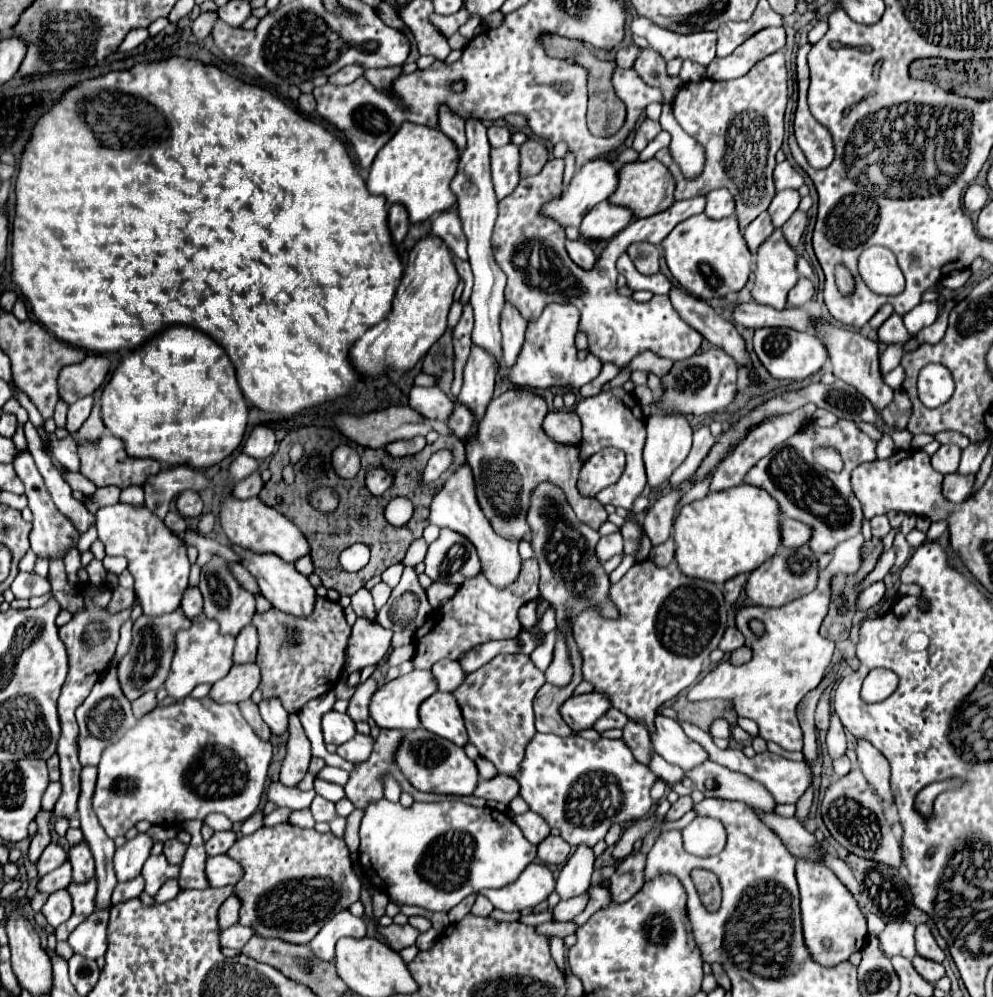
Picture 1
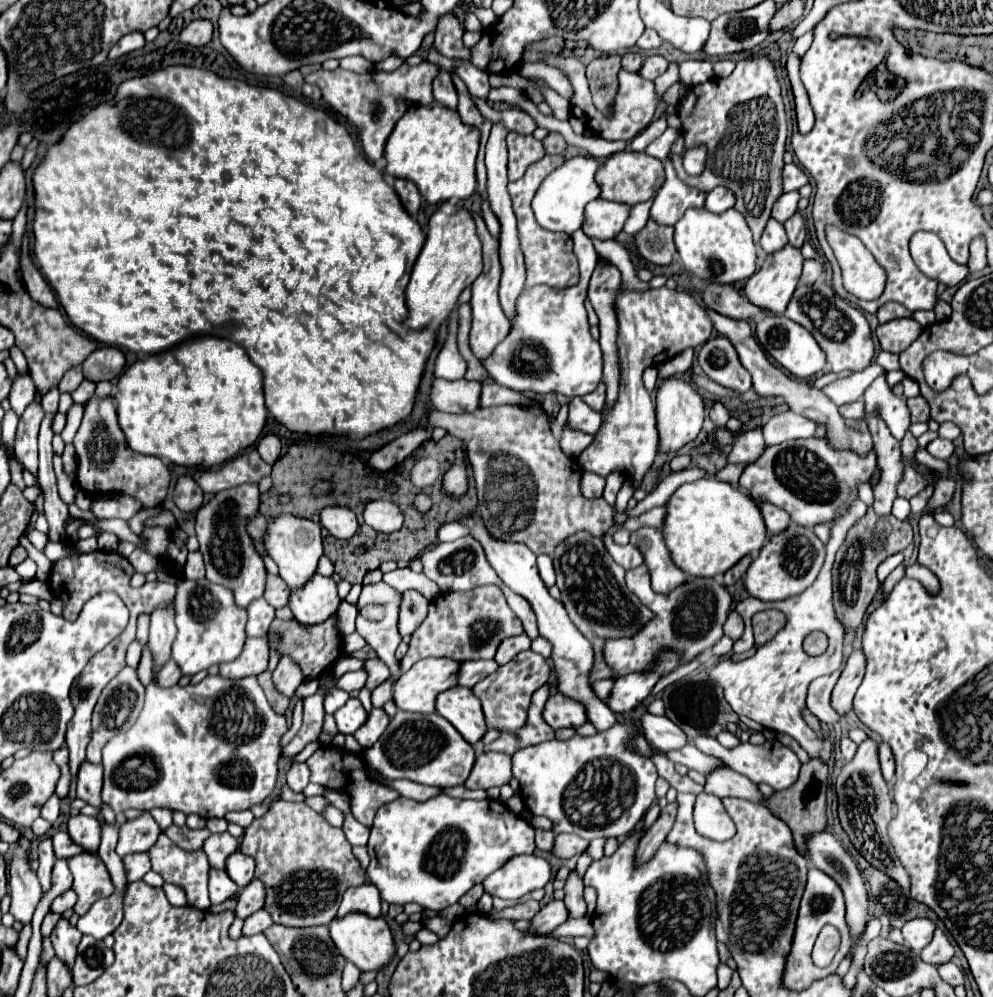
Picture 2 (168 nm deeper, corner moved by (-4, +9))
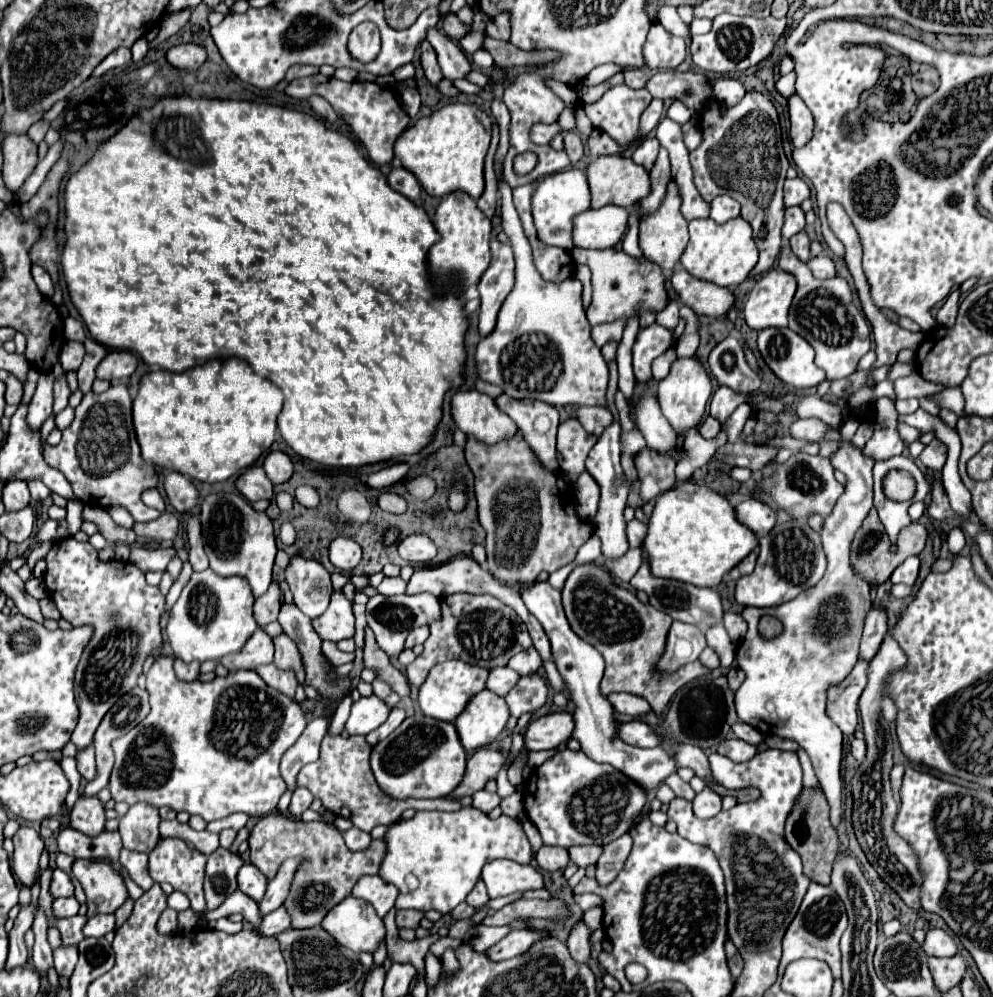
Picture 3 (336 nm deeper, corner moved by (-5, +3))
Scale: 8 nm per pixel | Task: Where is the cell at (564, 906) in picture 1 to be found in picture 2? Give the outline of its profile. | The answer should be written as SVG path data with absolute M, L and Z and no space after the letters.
M552 900L548 902L532 920L530 934L546 936L552 932L556 926L560 926L568 918L568 908L564 906L564 900Z

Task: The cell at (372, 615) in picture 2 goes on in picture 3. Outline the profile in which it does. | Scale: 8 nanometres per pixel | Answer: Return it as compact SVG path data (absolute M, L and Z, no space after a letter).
M377 594L373 598L369 598L367 602L367 624L371 626L371 630L375 632L377 644L389 654L389 656L399 656L405 644L405 638L409 634L409 630L417 626L429 626L433 622L437 622L437 618L441 618L441 598L433 596L433 594L399 594L399 596L383 596Z

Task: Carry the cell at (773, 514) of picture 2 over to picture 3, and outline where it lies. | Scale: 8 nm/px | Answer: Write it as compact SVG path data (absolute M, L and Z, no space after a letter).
M749 498L735 506L737 520L747 526L755 536L765 536L775 526L775 510L761 500Z

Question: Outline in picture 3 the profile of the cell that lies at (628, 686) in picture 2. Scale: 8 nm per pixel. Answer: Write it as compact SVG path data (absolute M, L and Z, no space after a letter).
M675 620L669 630L665 654L661 656L657 666L663 672L675 672L687 662L697 660L705 646L707 646L707 640L701 628Z

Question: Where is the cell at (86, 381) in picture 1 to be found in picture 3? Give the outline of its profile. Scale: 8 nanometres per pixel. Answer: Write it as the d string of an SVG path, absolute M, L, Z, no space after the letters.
M111 350L97 366L97 378L101 380L127 380L137 368L137 356L127 350Z

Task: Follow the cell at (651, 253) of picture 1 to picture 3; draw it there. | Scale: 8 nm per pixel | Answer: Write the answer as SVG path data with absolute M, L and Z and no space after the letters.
M671 180L667 186L667 194L665 194L661 206L657 208L657 214L649 214L649 218L641 218L641 224L639 224L639 248L649 260L659 264L663 268L663 272L671 272L675 268L675 264L681 258L681 252L685 250L685 246L689 242L687 220L683 218L679 208L681 208L679 188Z

